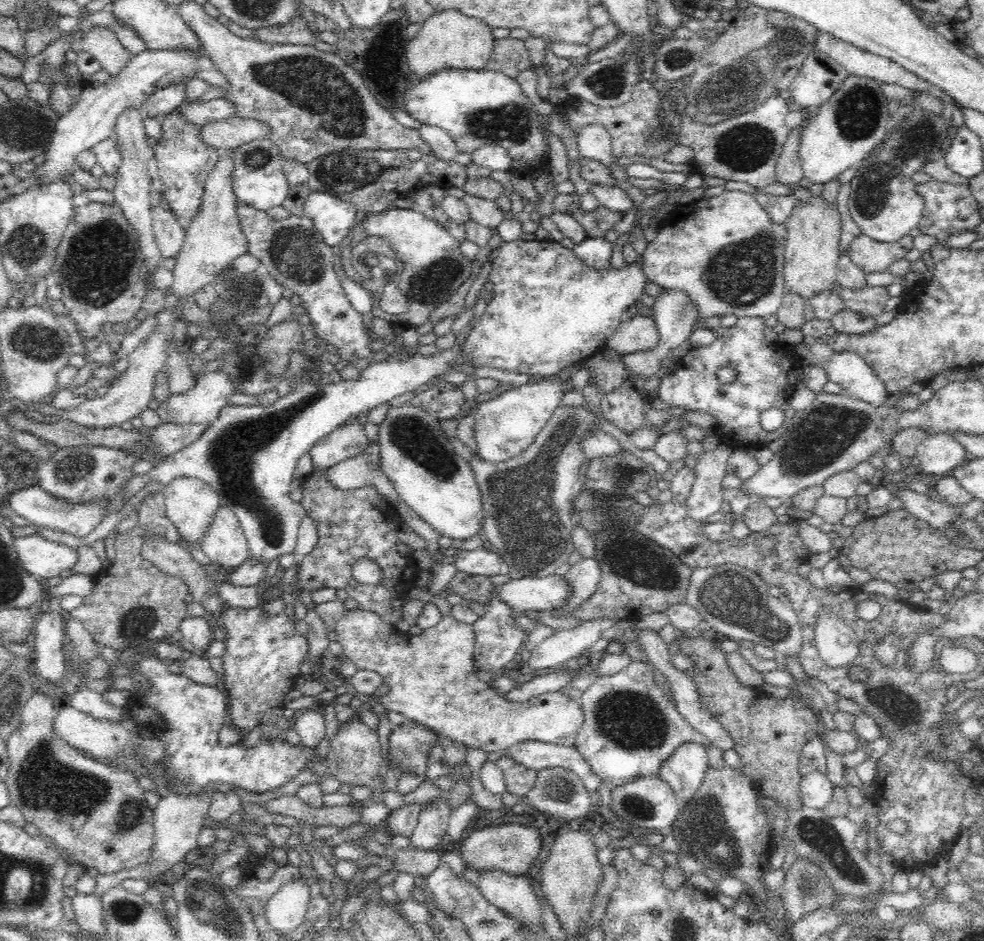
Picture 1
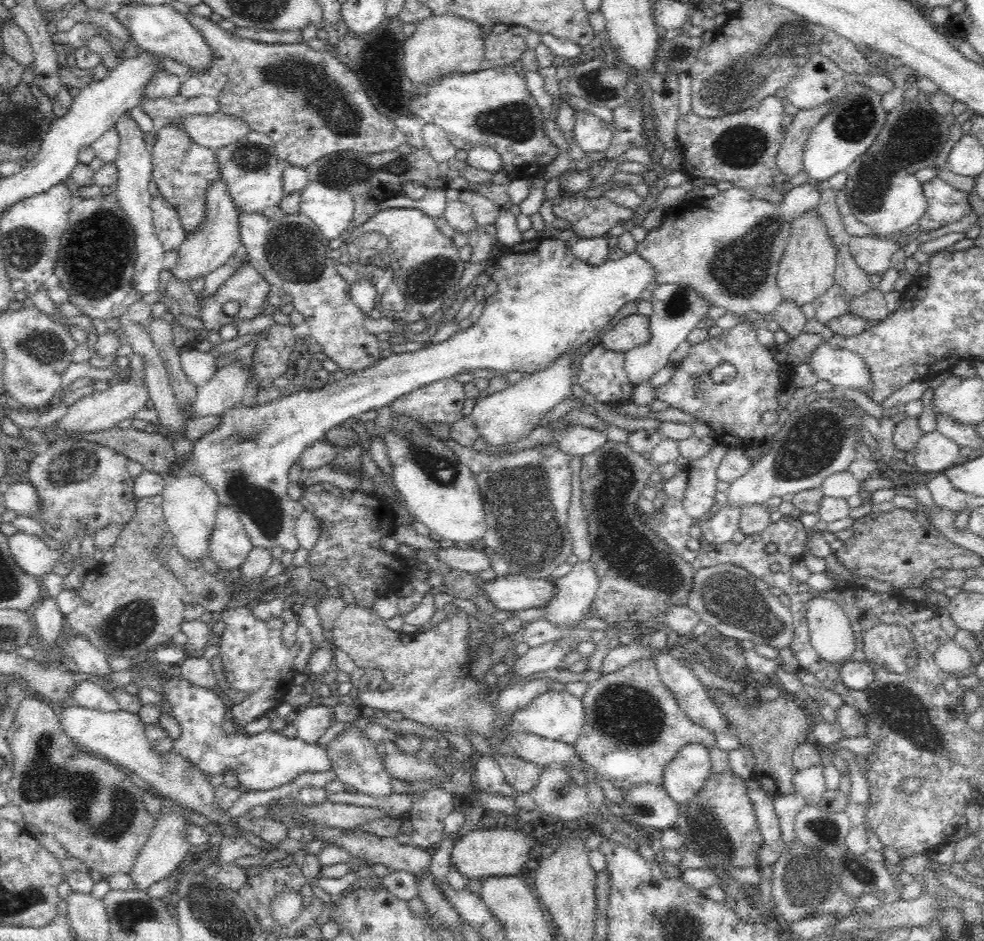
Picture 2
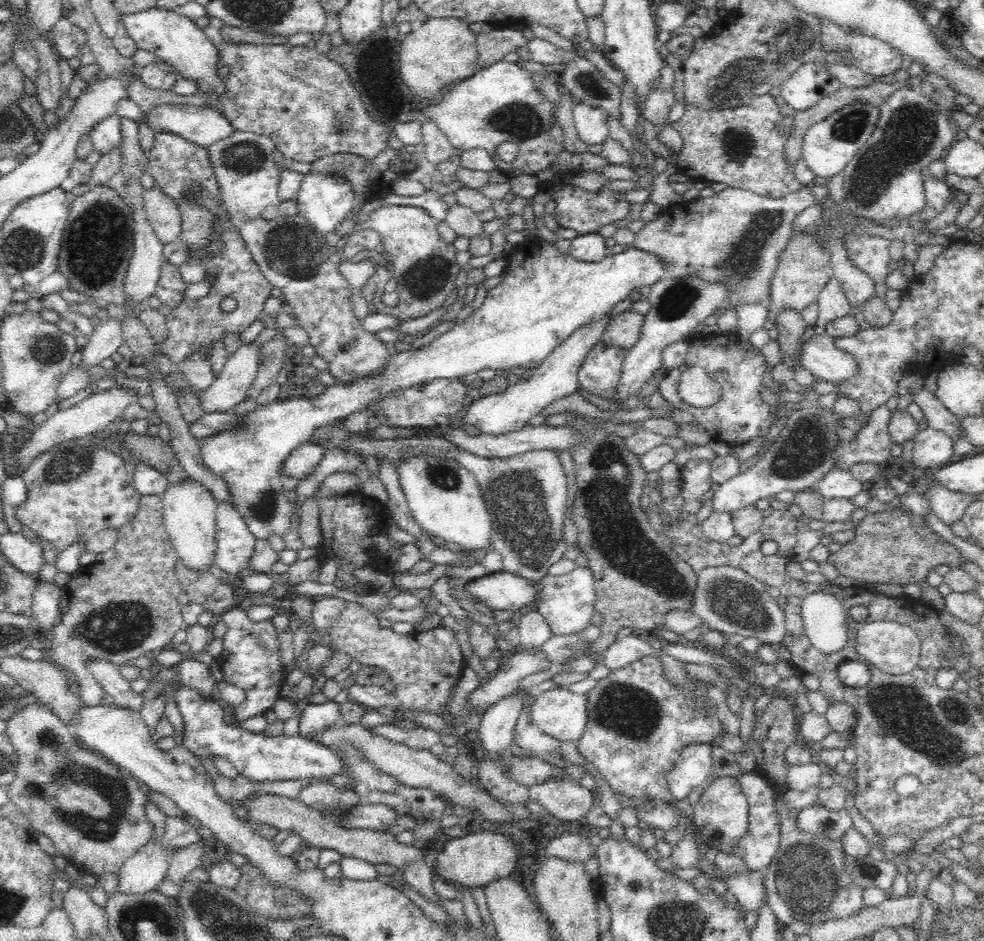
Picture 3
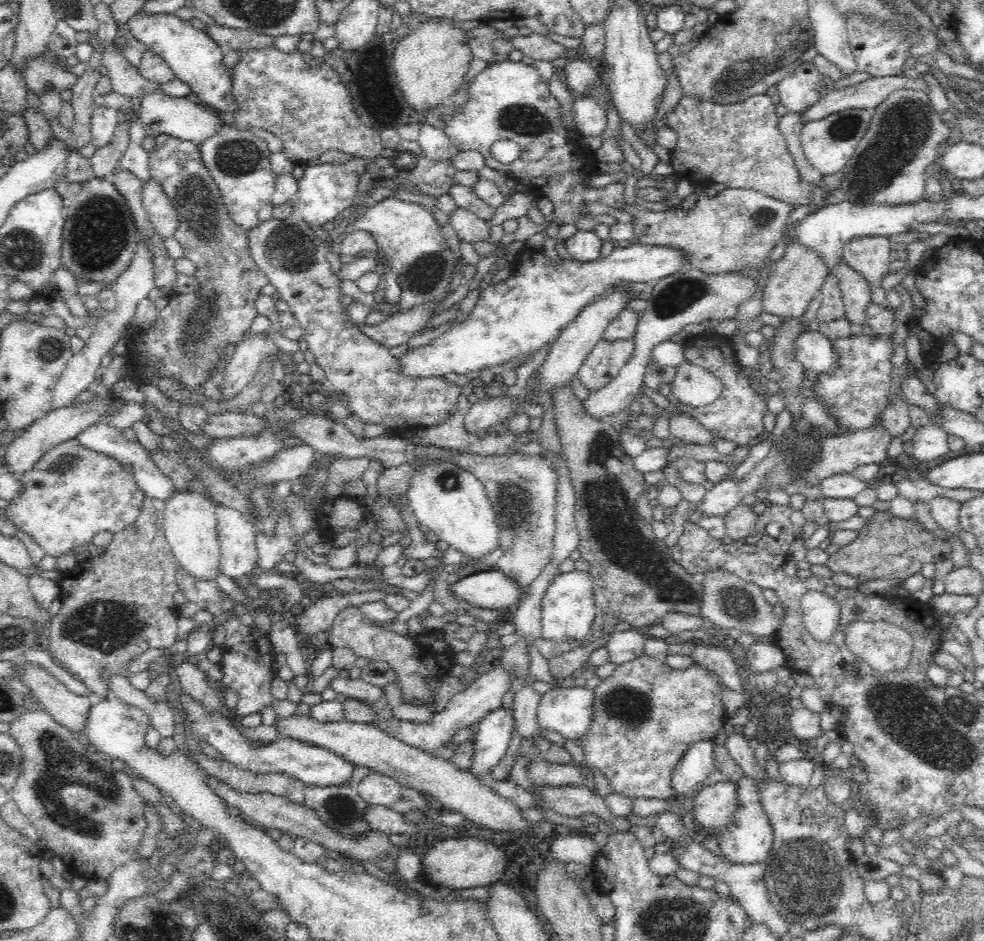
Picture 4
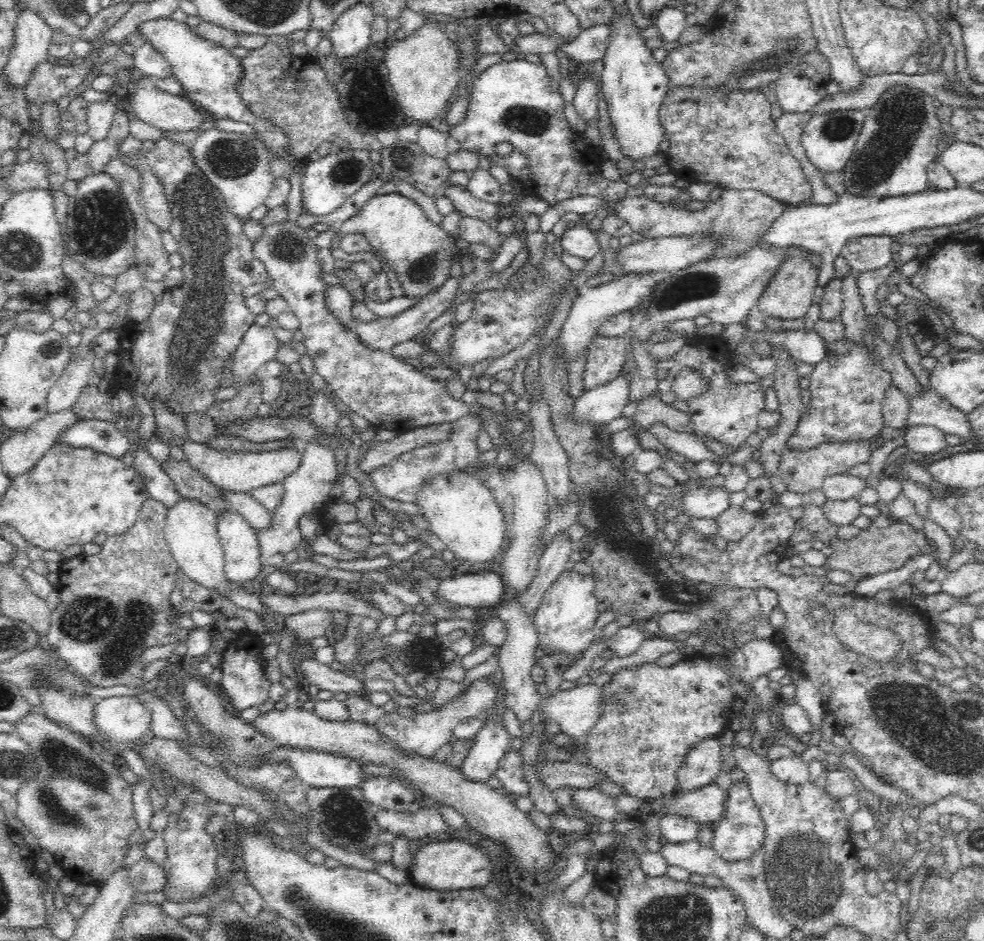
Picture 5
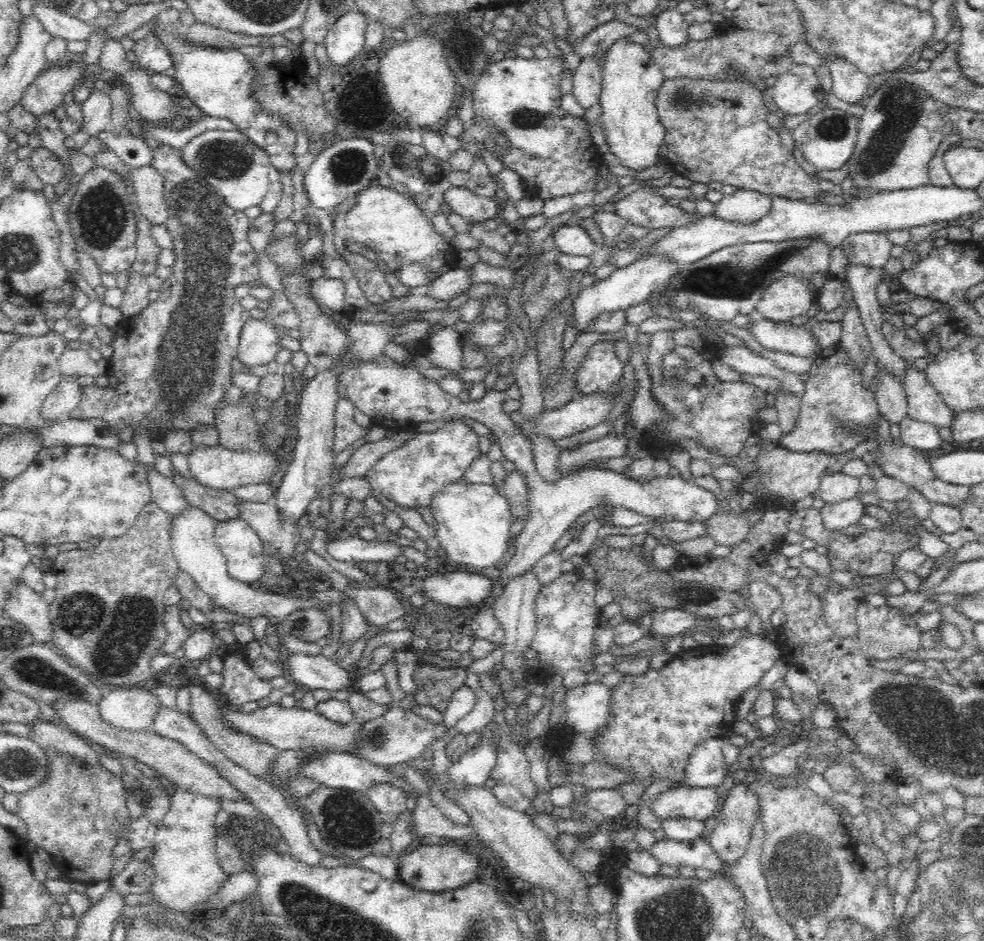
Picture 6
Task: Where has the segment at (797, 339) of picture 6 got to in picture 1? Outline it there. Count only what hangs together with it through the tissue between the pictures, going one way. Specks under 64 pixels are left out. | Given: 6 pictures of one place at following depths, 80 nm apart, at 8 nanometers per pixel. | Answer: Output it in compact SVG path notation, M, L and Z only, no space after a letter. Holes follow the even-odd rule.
M834 353L825 366L832 382L840 384L847 395L875 407L888 404L890 392L875 372L856 353Z

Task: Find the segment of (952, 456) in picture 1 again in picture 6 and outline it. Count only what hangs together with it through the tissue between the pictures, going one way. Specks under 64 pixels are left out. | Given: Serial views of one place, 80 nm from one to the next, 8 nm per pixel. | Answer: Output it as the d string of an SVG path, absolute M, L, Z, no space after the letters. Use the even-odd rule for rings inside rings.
M906 417L900 422L899 426L901 441L920 452L936 450L944 442L934 425L921 423Z

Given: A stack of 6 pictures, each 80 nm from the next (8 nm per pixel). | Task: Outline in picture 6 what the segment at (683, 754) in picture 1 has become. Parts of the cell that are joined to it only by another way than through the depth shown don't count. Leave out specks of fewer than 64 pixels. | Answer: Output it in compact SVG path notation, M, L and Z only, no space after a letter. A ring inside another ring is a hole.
M710 738L694 748L684 768L683 786L690 788L720 786L727 768L720 751L722 743L722 738Z

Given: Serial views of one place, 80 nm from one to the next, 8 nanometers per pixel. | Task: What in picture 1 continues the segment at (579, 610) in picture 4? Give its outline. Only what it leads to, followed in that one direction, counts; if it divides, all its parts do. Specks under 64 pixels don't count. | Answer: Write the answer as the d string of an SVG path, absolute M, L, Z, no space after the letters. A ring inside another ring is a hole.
M583 558L572 564L563 578L574 588L574 598L560 609L560 613L574 611L596 593L602 578L602 568L595 558Z

